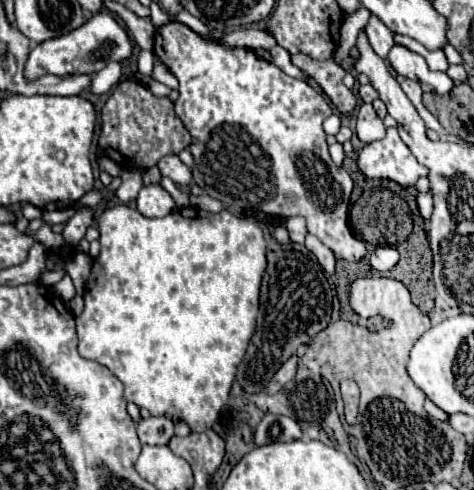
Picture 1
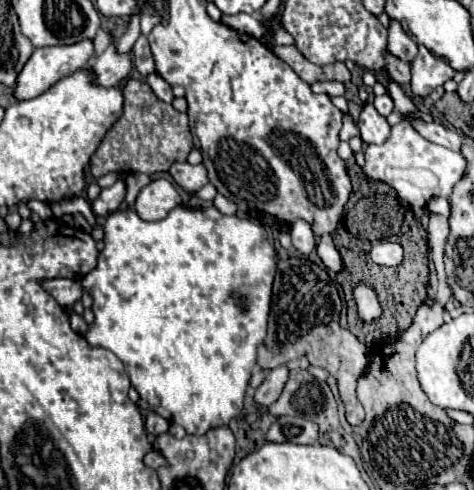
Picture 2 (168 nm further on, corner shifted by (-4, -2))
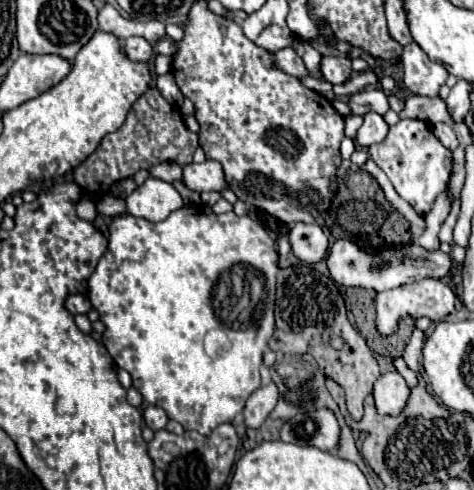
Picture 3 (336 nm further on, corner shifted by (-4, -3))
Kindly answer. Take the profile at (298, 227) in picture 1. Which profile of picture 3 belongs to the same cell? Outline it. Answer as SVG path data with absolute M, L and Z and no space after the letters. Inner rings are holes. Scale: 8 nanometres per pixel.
M303 222L293 224L289 232L289 242L291 242L293 254L301 262L309 262L309 264L323 260L329 246L327 236L323 234L319 224L303 224Z

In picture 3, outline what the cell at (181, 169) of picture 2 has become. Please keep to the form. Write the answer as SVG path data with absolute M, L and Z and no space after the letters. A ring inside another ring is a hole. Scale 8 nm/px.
M205 160L203 164L187 164L183 168L183 184L195 192L211 192L227 188L221 164L215 160Z

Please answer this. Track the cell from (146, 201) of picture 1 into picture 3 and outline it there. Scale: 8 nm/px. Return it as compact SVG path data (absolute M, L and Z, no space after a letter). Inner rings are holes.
M147 178L133 194L127 196L127 212L149 222L161 222L183 206L179 192L165 180Z

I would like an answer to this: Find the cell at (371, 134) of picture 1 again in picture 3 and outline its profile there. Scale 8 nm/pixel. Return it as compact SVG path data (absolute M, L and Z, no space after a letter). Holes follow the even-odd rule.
M369 112L369 114L365 114L365 122L359 128L359 132L355 136L355 142L363 148L369 148L371 144L383 142L387 138L387 132L389 132L389 126L383 120L383 116L379 116L375 112Z

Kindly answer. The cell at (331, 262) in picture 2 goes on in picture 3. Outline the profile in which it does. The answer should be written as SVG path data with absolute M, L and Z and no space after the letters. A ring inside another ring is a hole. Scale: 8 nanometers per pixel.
M335 240L335 244L329 248L329 254L327 254L327 268L331 272L331 278L337 284L373 288L373 290L381 292L381 290L391 290L391 288L397 288L397 286L403 286L409 282L417 282L423 278L435 278L435 280L445 278L451 274L453 260L449 254L443 254L441 250L427 252L417 244L383 248L375 254L369 254L351 240Z

